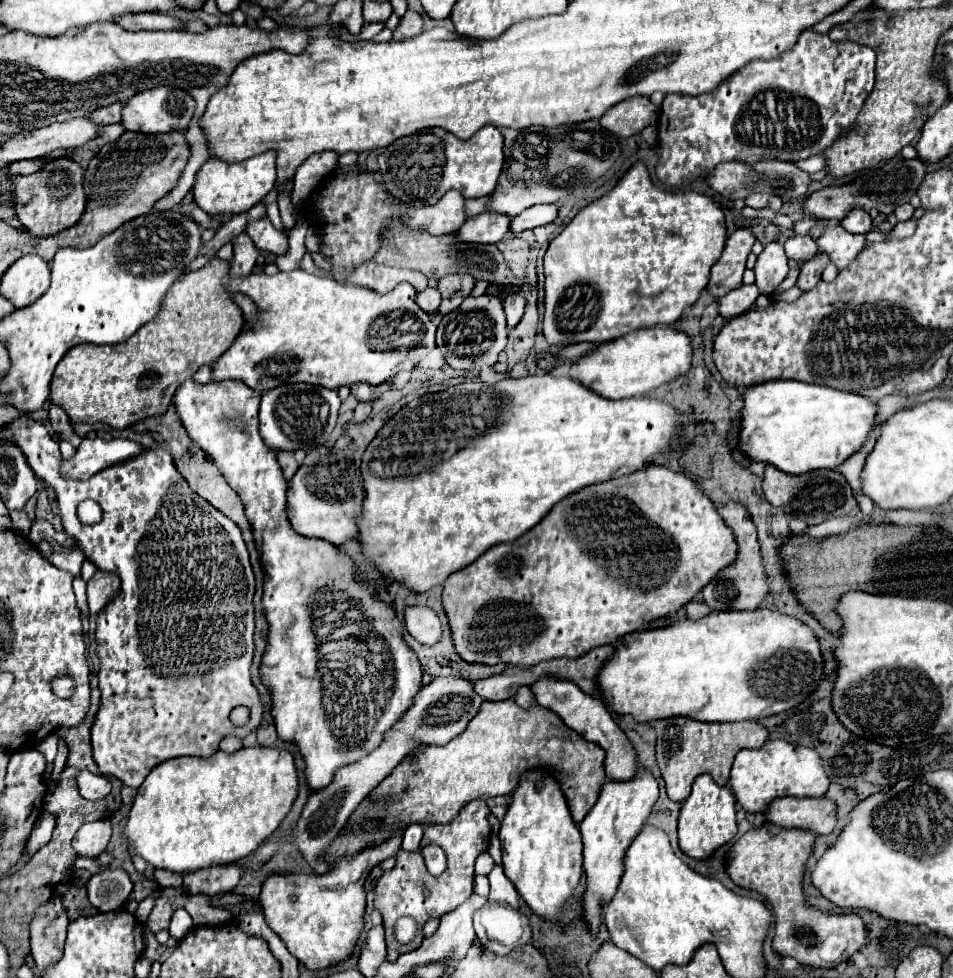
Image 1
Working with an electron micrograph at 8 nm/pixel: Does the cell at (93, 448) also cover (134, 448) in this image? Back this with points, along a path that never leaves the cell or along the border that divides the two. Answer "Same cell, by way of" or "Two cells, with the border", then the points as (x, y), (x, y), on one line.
Same cell, by way of (114, 450)

